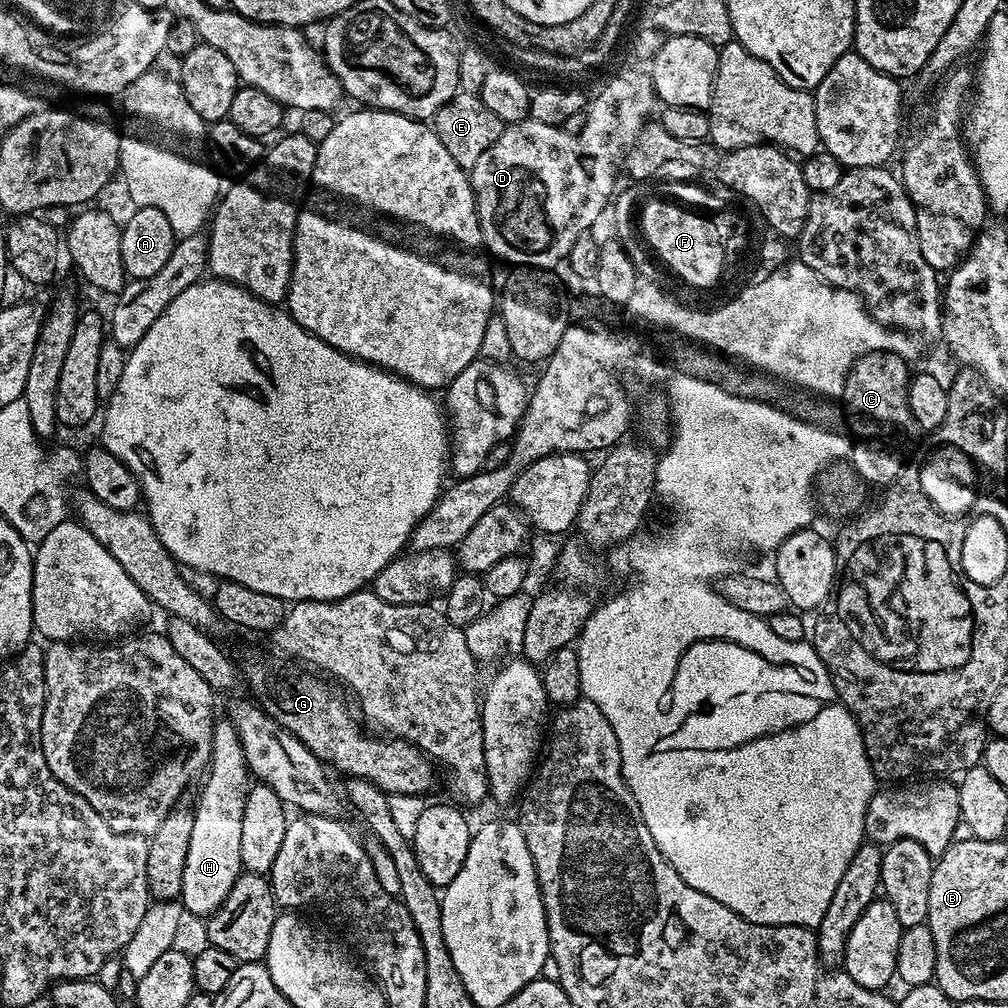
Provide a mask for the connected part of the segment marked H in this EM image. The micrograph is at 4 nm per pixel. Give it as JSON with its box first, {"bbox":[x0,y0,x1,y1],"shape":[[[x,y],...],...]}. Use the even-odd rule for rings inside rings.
{"bbox":[178,718,250,918],"shape":[[[220,718],[212,726],[212,759],[203,777],[204,789],[200,792],[200,805],[194,808],[194,830],[190,830],[190,850],[186,850],[186,870],[182,870],[182,890],[178,897],[183,911],[192,916],[207,918],[226,902],[226,894],[240,877],[240,843],[242,842],[242,814],[246,810],[246,798],[250,787],[250,773],[246,754],[238,736],[238,730],[227,718]]]}

